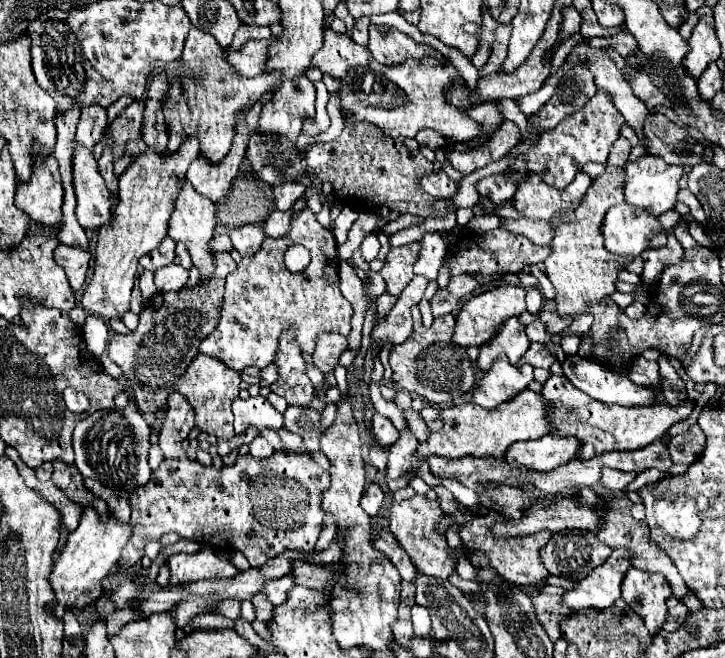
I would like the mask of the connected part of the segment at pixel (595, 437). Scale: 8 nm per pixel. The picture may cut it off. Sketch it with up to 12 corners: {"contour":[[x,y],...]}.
{"contour":[[550,375],[554,435],[584,443],[580,459],[634,451],[696,407],[686,399],[606,405]]}

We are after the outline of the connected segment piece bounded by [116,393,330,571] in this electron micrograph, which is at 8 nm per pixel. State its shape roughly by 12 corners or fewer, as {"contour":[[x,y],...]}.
{"contour":[[168,397],[164,463],[130,495],[120,571],[170,531],[260,567],[314,551],[329,472],[308,455],[206,467]]}

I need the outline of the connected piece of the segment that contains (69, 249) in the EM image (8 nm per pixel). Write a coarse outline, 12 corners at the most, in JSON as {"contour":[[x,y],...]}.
{"contour":[[58,243],[54,261],[74,291],[84,287],[90,251]]}

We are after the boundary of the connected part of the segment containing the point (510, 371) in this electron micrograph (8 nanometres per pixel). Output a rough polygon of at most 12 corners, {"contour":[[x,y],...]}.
{"contour":[[496,359],[470,403],[494,411],[524,391],[530,365]]}

